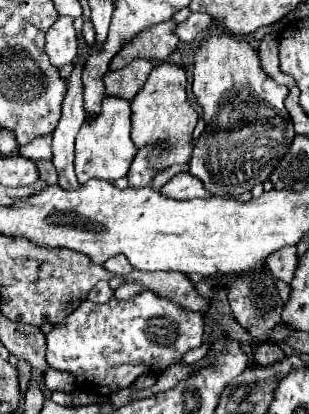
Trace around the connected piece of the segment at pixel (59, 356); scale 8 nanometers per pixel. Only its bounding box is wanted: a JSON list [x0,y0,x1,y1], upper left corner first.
[47,291,203,395]

